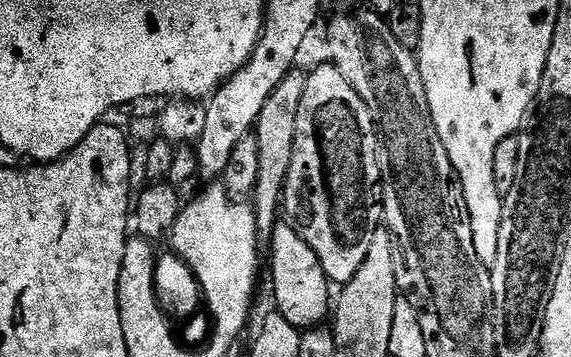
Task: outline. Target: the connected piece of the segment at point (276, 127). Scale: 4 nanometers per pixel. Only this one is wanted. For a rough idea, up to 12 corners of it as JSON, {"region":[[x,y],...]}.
{"region":[[289,74],[256,120],[256,231],[282,210],[305,77]]}

